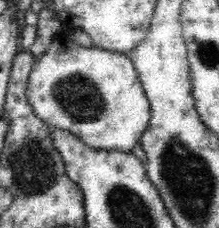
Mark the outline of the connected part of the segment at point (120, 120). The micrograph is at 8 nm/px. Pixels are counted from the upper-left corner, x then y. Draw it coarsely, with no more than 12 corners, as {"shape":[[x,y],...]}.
{"shape":[[70,31],[28,103],[89,148],[130,152],[152,113],[127,53]]}

